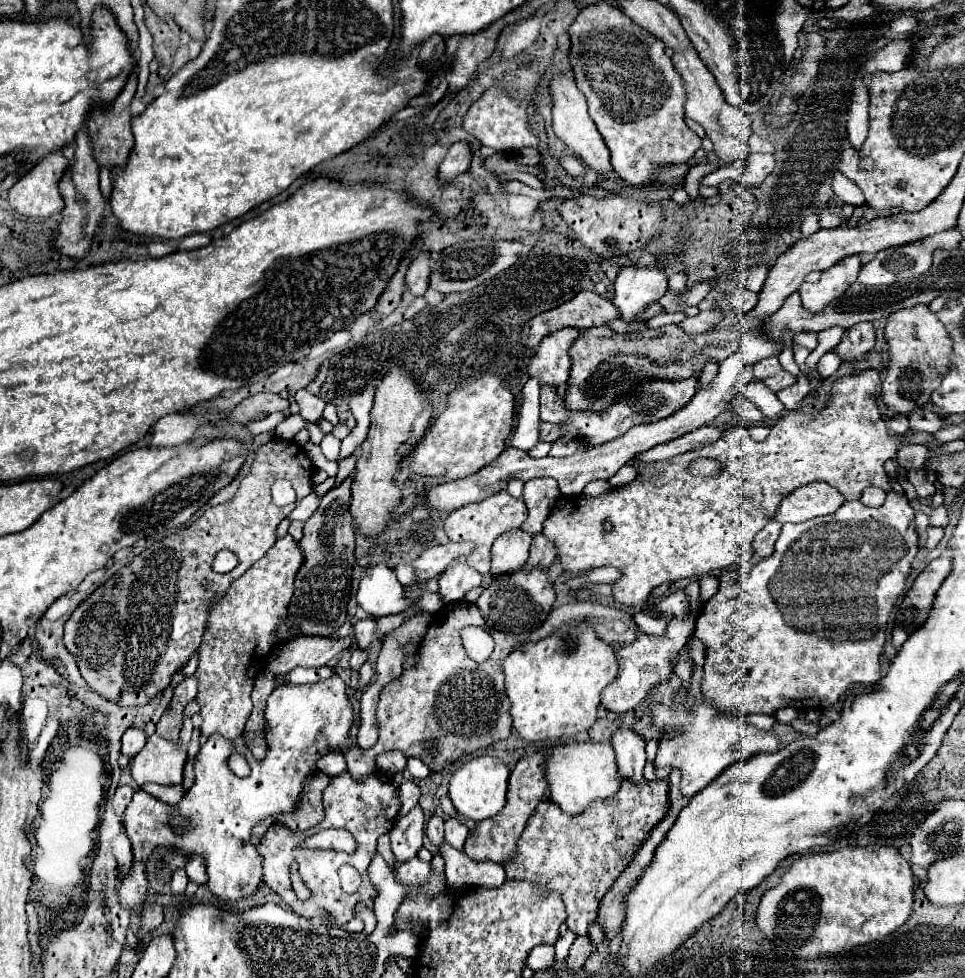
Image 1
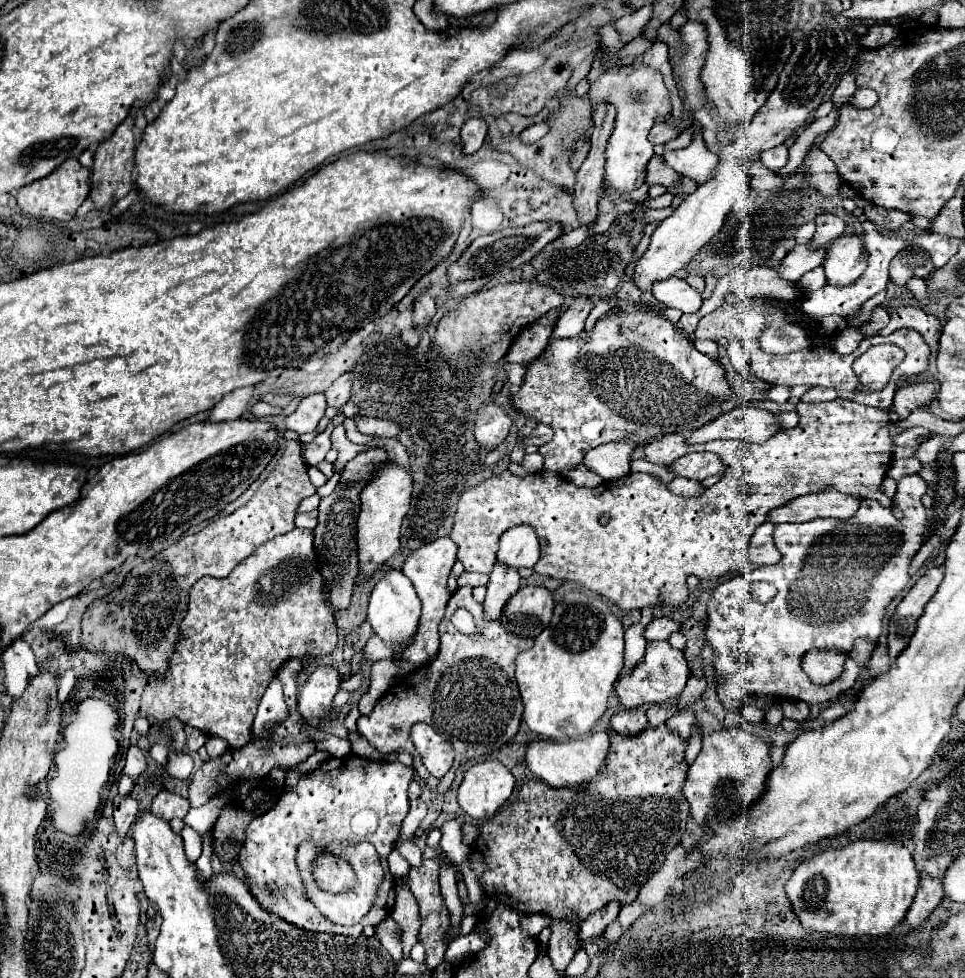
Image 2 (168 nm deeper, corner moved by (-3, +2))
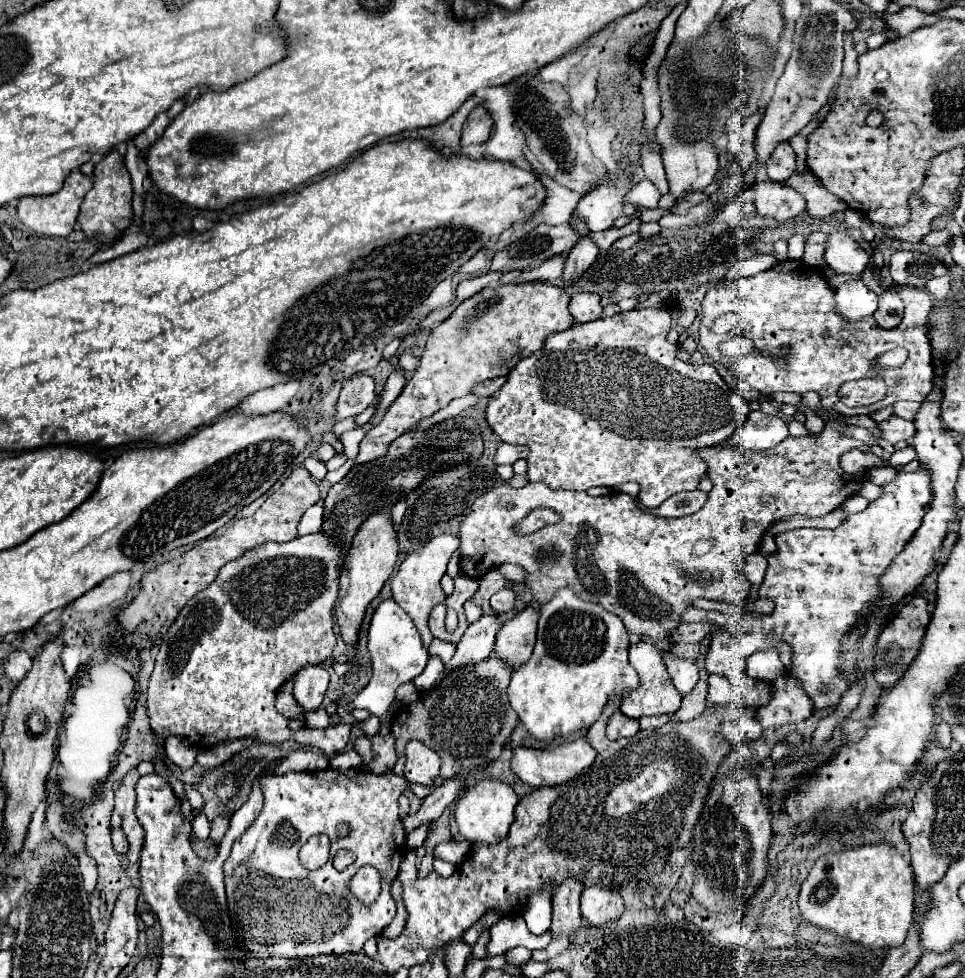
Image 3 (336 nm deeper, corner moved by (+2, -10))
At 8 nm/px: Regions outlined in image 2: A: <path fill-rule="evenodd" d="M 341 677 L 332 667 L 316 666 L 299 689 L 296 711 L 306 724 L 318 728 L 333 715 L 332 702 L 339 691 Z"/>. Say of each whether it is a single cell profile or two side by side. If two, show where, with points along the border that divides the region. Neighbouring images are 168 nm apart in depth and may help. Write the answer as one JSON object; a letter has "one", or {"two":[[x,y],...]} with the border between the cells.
{"A":"one"}

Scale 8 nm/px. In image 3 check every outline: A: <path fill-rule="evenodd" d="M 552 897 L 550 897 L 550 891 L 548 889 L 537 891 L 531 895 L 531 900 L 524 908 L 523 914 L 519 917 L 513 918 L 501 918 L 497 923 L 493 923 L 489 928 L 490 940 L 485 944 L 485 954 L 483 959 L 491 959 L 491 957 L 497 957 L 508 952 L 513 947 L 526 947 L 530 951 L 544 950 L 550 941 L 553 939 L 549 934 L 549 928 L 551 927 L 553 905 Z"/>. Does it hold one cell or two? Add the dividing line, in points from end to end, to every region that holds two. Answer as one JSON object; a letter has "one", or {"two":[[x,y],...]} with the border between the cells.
{"A":{"two":[[521,915],[525,925],[533,933],[548,932]]}}

